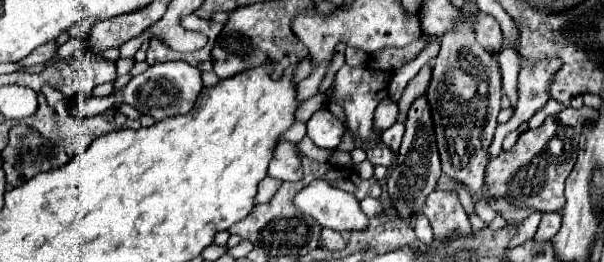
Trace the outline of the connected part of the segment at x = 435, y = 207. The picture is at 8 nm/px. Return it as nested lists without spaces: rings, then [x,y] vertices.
[[[443,190],[433,194],[439,196],[427,198],[423,206],[423,214],[429,218],[433,226],[433,236],[443,238],[443,236],[451,236],[453,232],[471,234],[471,224],[461,206],[459,194],[455,190]]]

